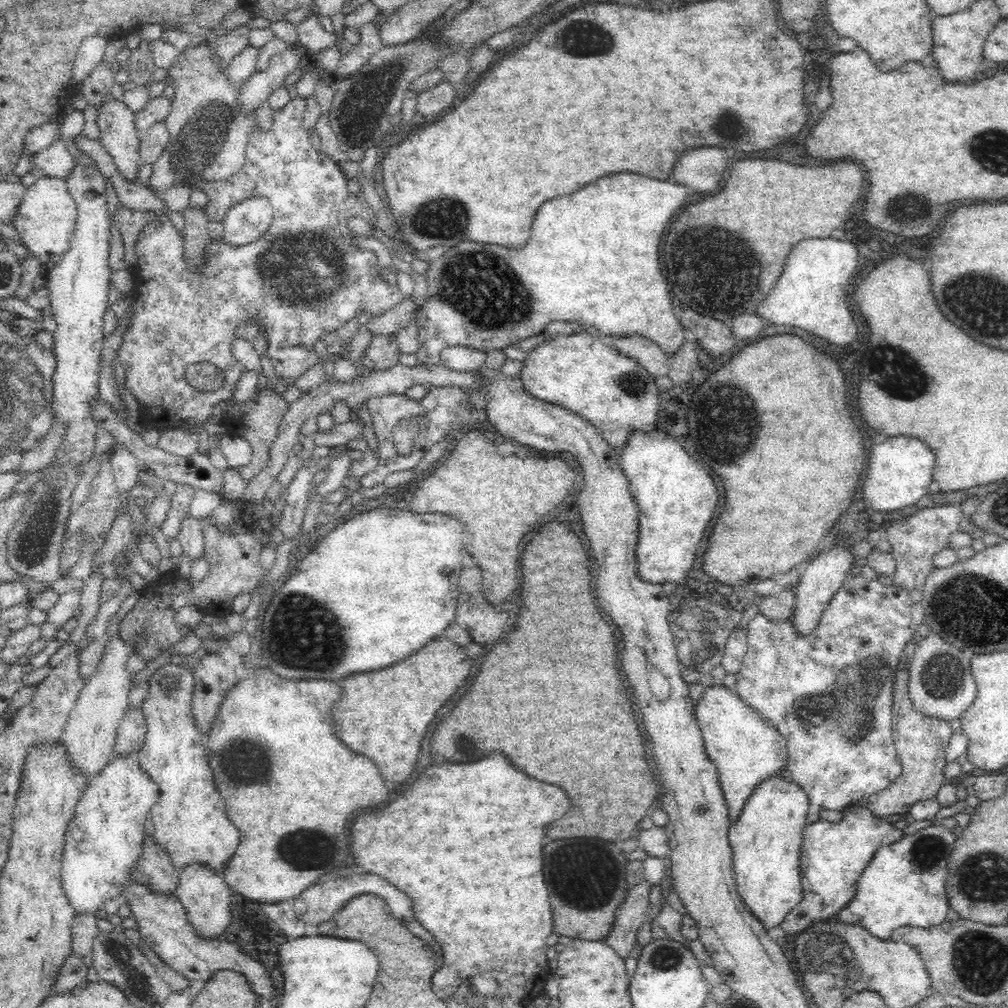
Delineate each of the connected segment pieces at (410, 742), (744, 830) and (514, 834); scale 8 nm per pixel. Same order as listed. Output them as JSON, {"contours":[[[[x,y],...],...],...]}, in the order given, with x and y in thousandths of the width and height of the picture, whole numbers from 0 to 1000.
{"contours":[[[[435,633],[395,659],[345,671],[341,687],[328,704],[335,732],[347,744],[373,756],[383,774],[403,776],[411,766],[425,720],[438,698],[462,677],[466,663],[468,657],[460,643],[444,633]]],[[[772,768],[750,780],[750,784],[738,800],[737,806],[722,821],[731,886],[760,924],[772,919],[782,909],[782,906],[797,893],[794,843],[797,835],[797,821],[802,817],[799,812],[803,802],[804,795],[798,784],[787,775],[777,774]]],[[[488,746],[482,752],[478,752],[474,756],[466,756],[466,758],[427,760],[409,778],[407,786],[401,786],[397,792],[393,792],[389,798],[385,798],[381,802],[373,802],[371,806],[365,806],[365,808],[353,812],[353,815],[349,817],[349,823],[347,823],[347,843],[349,843],[349,851],[351,851],[353,859],[361,861],[363,865],[383,871],[387,877],[391,877],[393,881],[403,885],[409,891],[413,913],[433,931],[433,935],[438,940],[440,954],[435,960],[435,964],[429,968],[429,982],[433,984],[433,988],[441,993],[450,984],[454,984],[454,978],[480,976],[486,970],[494,976],[495,986],[503,985],[513,994],[523,995],[541,985],[541,975],[548,967],[548,961],[544,958],[545,952],[542,950],[540,935],[548,927],[550,915],[548,915],[548,899],[544,895],[542,875],[538,869],[538,831],[542,829],[544,819],[550,813],[554,813],[556,810],[560,810],[560,806],[563,802],[565,802],[563,788],[556,780],[528,774],[526,770],[522,770],[520,766],[516,766],[508,758],[504,758],[504,754],[498,746]]]]}

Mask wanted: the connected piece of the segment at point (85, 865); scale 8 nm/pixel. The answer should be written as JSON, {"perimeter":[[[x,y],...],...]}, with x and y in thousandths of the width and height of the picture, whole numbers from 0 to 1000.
{"perimeter":[[[137,748],[113,750],[95,770],[89,771],[74,808],[67,816],[62,851],[62,880],[74,906],[93,906],[107,892],[118,893],[122,879],[131,873],[131,863],[141,845],[143,815],[158,792],[157,778],[139,761]]]}

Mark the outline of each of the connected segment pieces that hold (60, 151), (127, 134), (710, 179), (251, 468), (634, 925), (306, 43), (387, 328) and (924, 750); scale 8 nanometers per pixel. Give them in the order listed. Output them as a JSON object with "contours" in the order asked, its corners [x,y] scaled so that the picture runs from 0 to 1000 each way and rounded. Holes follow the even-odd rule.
{"contours":[[[[56,136],[54,141],[33,154],[35,169],[42,170],[44,175],[65,177],[71,165],[75,162],[74,156],[69,153],[64,140]]],[[[110,98],[99,105],[95,118],[99,129],[98,140],[111,156],[119,173],[129,181],[136,179],[135,175],[137,175],[138,165],[140,164],[138,154],[139,140],[133,123],[134,113],[135,111],[127,109],[127,106],[120,98]]],[[[690,147],[671,161],[669,177],[690,190],[710,190],[720,165],[720,151],[716,147]]],[[[268,380],[258,391],[250,393],[250,395],[244,397],[244,399],[240,399],[240,401],[233,401],[229,395],[227,398],[224,398],[221,403],[222,423],[228,427],[228,431],[236,431],[236,433],[244,436],[251,444],[251,451],[249,452],[248,458],[243,463],[233,464],[245,479],[262,464],[262,461],[265,461],[269,440],[276,431],[282,410],[287,407],[287,401],[282,397],[279,391],[271,389]],[[230,419],[238,421],[240,425],[234,425]]],[[[638,872],[632,878],[624,880],[623,889],[617,897],[611,900],[611,905],[609,905],[609,919],[607,919],[605,927],[598,933],[618,951],[623,950],[629,940],[633,921],[638,917],[641,903],[645,900],[643,888],[647,878]]],[[[314,14],[304,16],[300,22],[294,25],[296,45],[302,52],[311,54],[327,48],[334,40],[333,35],[325,32],[317,25]]],[[[407,293],[391,306],[380,310],[379,313],[362,317],[365,330],[368,332],[392,333],[397,327],[406,323],[412,315],[413,299]]],[[[903,634],[893,651],[891,663],[885,676],[886,712],[885,724],[888,742],[895,755],[894,770],[877,782],[874,786],[865,788],[857,795],[859,801],[870,811],[882,809],[899,809],[908,797],[922,794],[930,790],[931,784],[939,776],[938,747],[943,731],[946,729],[941,715],[922,711],[911,706],[902,691],[902,659],[910,642],[909,634]]]]}

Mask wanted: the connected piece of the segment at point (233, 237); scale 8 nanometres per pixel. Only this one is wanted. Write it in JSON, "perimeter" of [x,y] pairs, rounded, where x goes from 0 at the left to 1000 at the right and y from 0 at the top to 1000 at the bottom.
{"perimeter":[[[250,195],[233,202],[221,218],[219,239],[239,246],[256,238],[271,217],[271,204],[262,195]]]}

